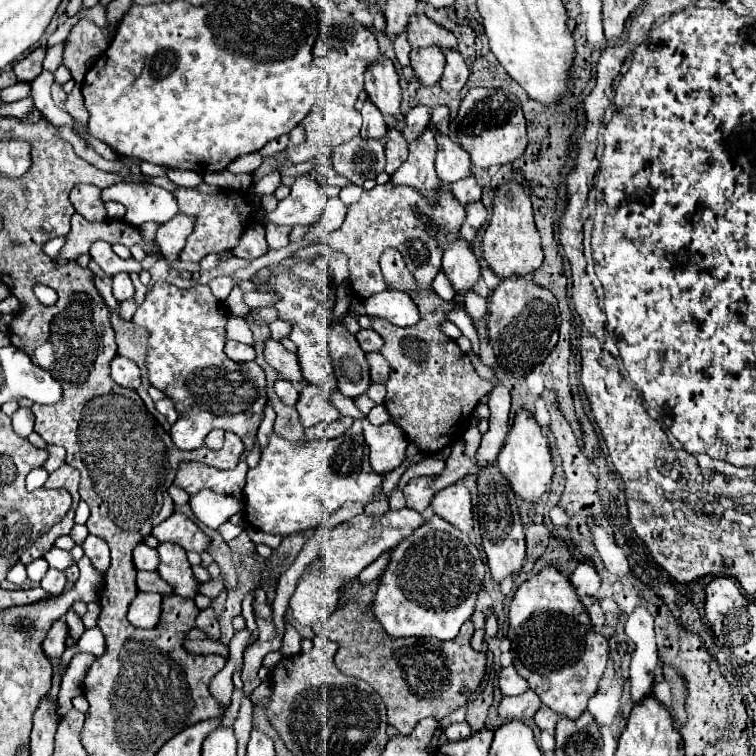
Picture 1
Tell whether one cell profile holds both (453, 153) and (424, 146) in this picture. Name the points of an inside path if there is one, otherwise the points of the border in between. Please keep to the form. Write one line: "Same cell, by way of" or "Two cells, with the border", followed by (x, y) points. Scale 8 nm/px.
Two cells, with the border (435, 133), (438, 148), (434, 165), (437, 171), (437, 176), (439, 176), (439, 178), (444, 182), (445, 186)

